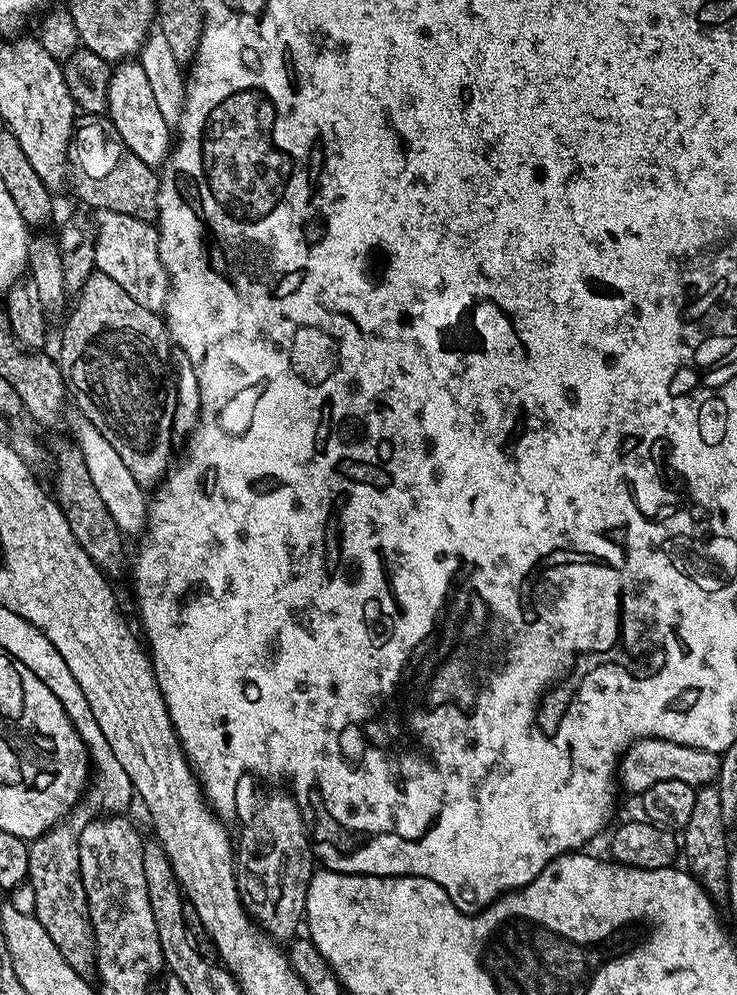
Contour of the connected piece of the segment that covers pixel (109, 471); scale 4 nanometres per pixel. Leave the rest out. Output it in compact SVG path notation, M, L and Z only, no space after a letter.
M78 414L75 417L72 422L74 430L72 438L82 452L86 470L89 471L93 485L97 487L98 494L101 495L102 502L106 505L106 510L110 511L114 522L118 523L121 532L126 536L131 536L131 534L134 534L134 536L141 535L147 527L149 505L147 493L140 484L134 481L133 474L122 461L122 456L118 454L118 450L115 450L106 438L103 438L102 432L84 415Z

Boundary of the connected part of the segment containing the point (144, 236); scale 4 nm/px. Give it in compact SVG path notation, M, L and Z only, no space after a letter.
M99 209L94 218L95 269L118 282L138 306L163 313L168 307L170 281L168 271L160 257L160 234L155 223L133 218L117 211Z

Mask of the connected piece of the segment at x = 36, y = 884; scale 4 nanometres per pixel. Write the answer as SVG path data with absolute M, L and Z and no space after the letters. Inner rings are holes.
M61 822L48 832L43 832L36 840L28 845L28 867L27 883L32 884L31 911L36 920L42 922L42 930L50 934L50 942L58 946L58 954L70 962L70 966L79 976L91 977L96 971L96 931L92 925L90 906L86 898L86 886L82 882L82 870L80 869L80 841L75 831L67 828L67 823Z

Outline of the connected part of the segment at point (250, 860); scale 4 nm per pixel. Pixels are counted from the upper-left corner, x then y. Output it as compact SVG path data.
M245 783L242 788L242 811L239 813L239 823L244 823L244 829L240 832L240 840L238 836L238 864L242 871L239 873L239 883L242 885L243 901L247 907L249 915L253 921L258 922L259 926L268 933L269 936L275 938L280 942L288 942L297 935L296 927L301 927L302 921L305 919L306 913L304 907L308 901L308 883L312 881L312 873L314 871L314 852L312 841L308 835L308 830L304 826L304 820L300 816L300 808L297 806L296 801L292 799L291 795L280 792L263 792L260 788L255 788L254 785Z

